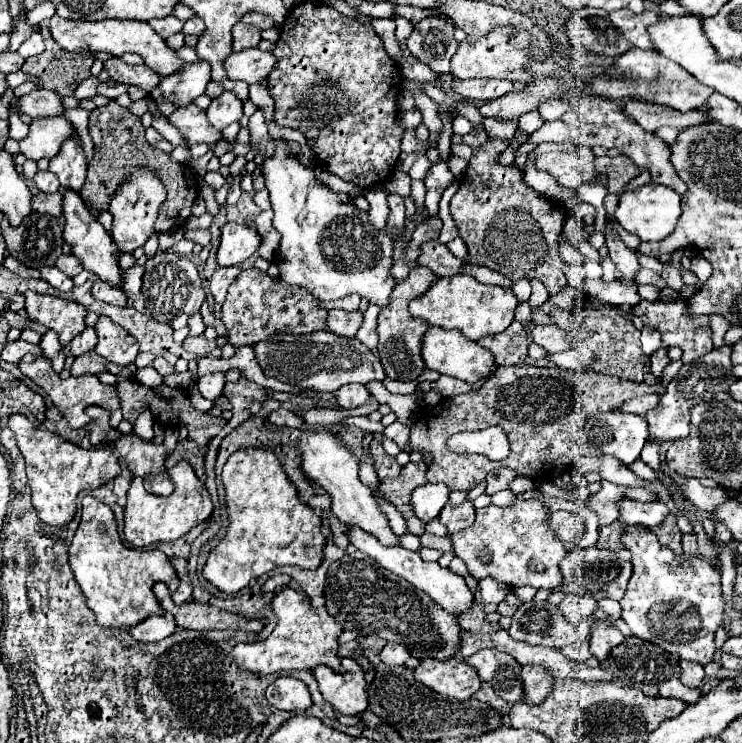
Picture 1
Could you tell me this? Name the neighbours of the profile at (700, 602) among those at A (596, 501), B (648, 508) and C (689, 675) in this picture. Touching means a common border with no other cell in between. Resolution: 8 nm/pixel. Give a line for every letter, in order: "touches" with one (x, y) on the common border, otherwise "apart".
A: touches (608, 524)
B: touches (631, 524)
C: touches (691, 662)

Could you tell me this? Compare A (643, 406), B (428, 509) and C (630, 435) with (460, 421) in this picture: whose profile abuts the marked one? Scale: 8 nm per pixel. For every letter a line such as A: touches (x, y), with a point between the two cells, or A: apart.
A: touches (640, 396)
B: touches (440, 482)
C: touches (599, 411)

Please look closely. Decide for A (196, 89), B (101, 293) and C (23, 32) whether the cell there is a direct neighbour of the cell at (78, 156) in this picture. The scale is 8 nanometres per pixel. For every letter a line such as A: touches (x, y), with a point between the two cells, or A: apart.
A: apart
B: apart
C: apart

